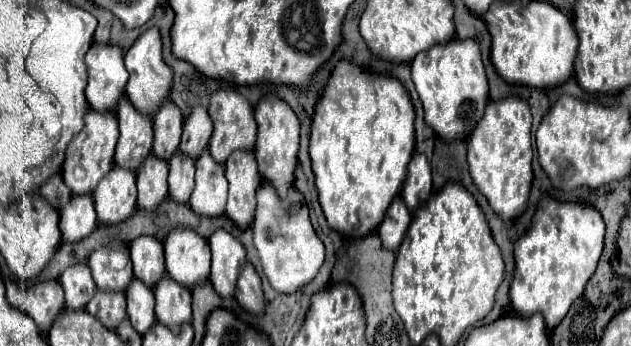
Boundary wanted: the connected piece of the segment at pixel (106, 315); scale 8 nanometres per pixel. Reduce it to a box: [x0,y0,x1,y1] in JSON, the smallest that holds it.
[85,290,125,330]

